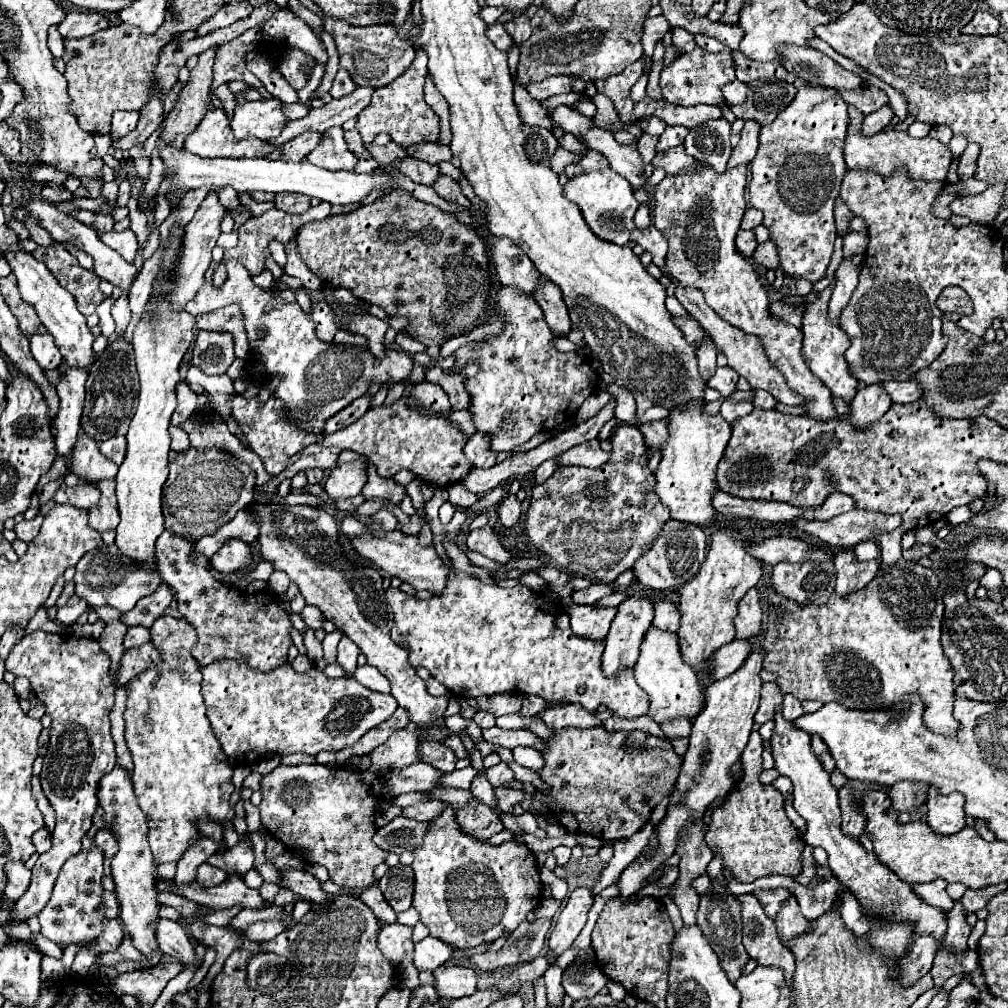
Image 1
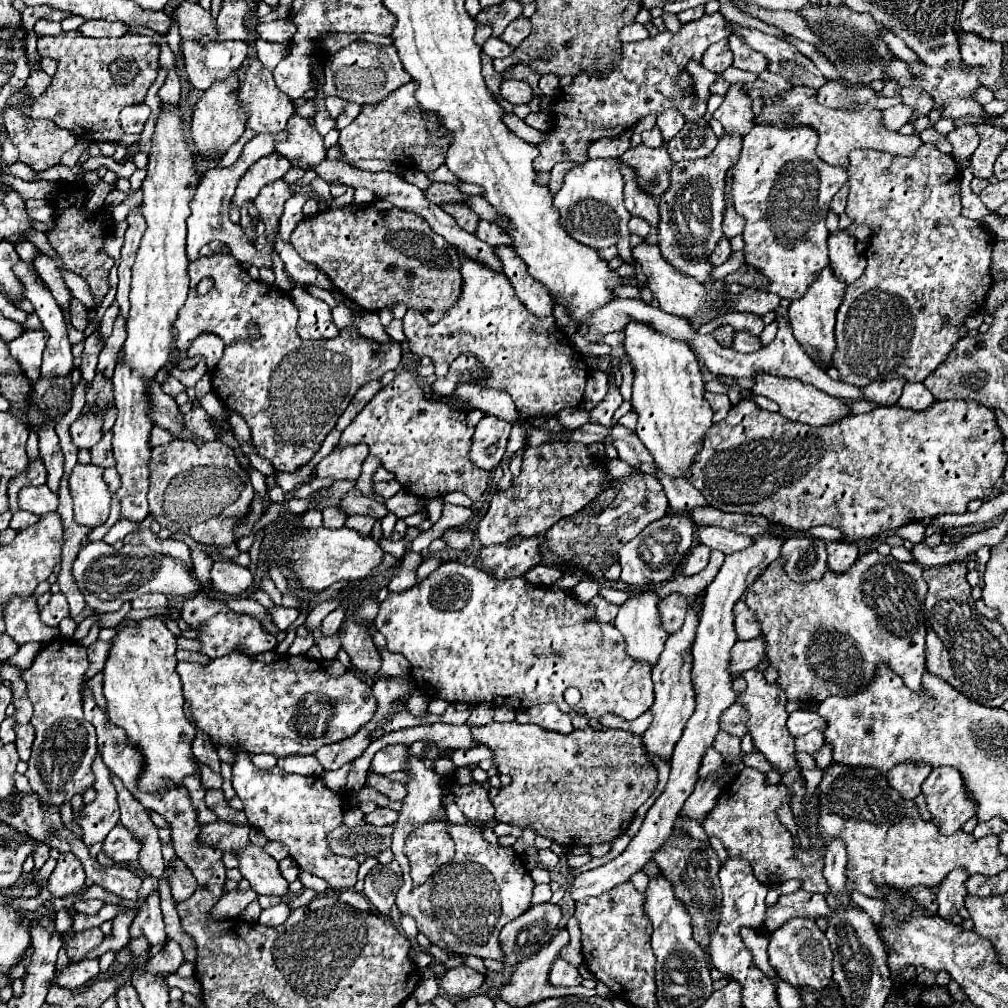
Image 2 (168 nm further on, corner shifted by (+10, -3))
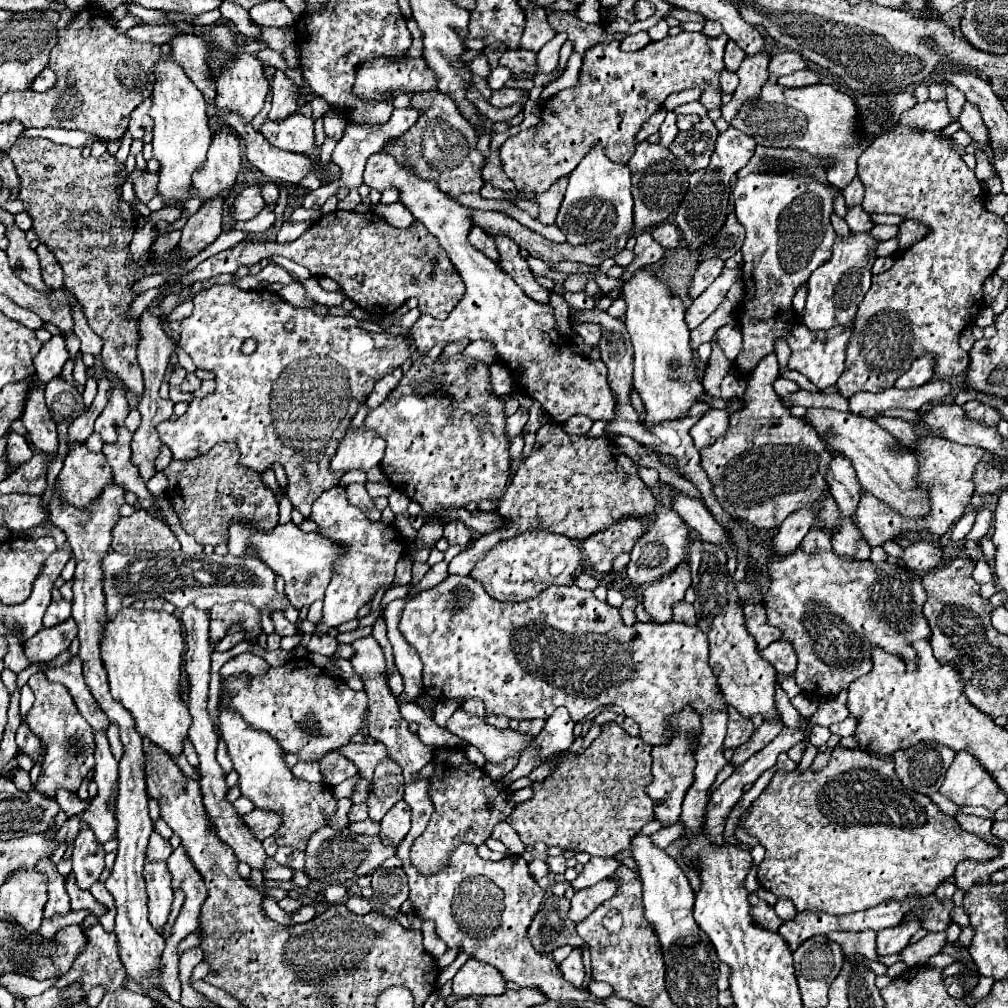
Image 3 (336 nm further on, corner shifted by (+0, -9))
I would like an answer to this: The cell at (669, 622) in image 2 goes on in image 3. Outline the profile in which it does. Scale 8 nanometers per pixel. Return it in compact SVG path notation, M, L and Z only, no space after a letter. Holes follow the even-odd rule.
M675 602L673 604L673 620L675 622L683 622L683 624L697 624L697 616L695 616L695 608L687 602Z

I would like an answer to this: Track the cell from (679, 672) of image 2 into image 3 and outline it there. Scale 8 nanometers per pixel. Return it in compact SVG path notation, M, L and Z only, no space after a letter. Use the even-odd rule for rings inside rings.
M685 708L679 712L679 716L673 716L669 720L671 728L675 730L675 736L667 746L653 748L653 780L645 788L649 798L653 800L653 812L655 820L659 820L663 826L671 826L679 820L681 814L681 802L693 784L693 768L695 768L695 758L691 756L691 748L695 748L695 736L699 734L699 716L691 708Z

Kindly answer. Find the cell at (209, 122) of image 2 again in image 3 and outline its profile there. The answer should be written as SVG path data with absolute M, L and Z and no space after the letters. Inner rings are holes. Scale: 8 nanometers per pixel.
M237 52L233 64L223 66L217 78L217 106L221 110L239 112L245 122L251 122L263 108L269 82L261 60L255 54Z

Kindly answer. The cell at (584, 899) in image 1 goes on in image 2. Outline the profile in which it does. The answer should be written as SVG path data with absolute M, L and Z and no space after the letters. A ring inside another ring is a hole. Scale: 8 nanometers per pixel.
M559 928L557 934L553 936L553 940L543 946L533 958L521 962L521 966L515 968L515 972L511 974L511 980L499 990L499 996L509 1002L509 1004L517 1004L517 1006L525 1006L525 1004L531 1004L531 1002L537 1002L537 1000L545 1000L545 998L553 998L553 996L570 996L570 995L581 995L581 996L593 996L596 994L596 989L587 989L582 985L574 987L555 987L549 986L547 982L547 976L549 976L549 970L551 970L551 964L559 958L559 952L563 946L569 944L569 932L567 928Z

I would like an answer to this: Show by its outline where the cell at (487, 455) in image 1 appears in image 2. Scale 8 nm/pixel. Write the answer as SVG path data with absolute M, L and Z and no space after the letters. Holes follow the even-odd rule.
M497 416L481 418L475 426L469 460L487 472L497 468L507 450L509 432L511 432L511 424L507 420Z

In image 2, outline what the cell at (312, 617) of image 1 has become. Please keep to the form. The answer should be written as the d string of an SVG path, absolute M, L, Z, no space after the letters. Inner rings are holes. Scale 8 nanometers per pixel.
M273 608L273 610L269 610L271 612L271 616L273 616L273 622L281 628L281 630L287 630L295 620L297 620L297 616L299 616L299 610L297 608Z

